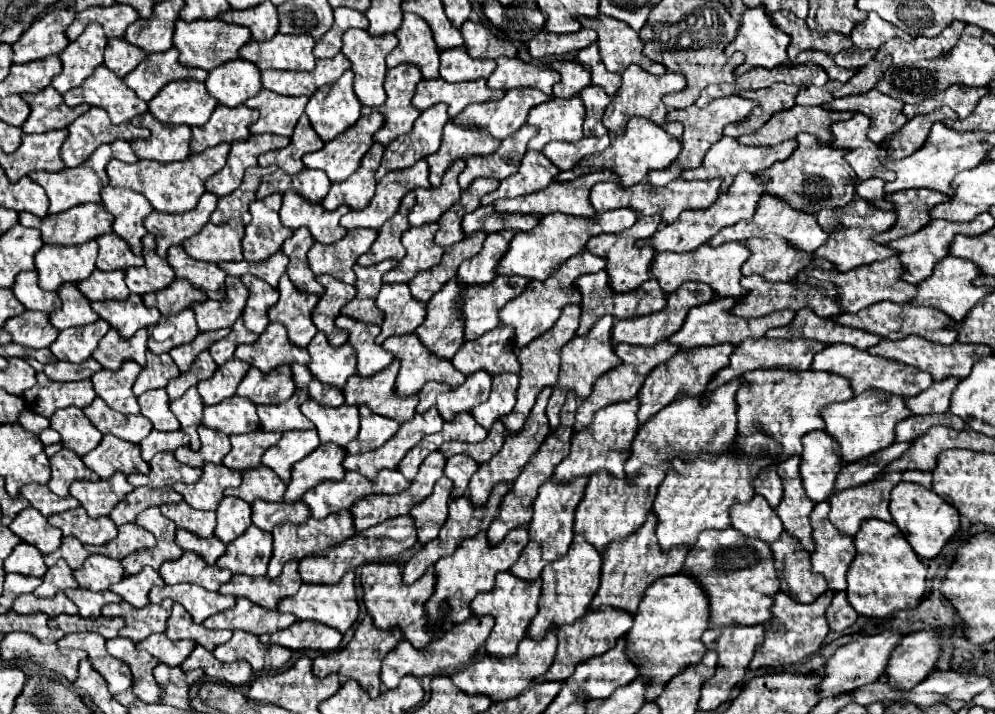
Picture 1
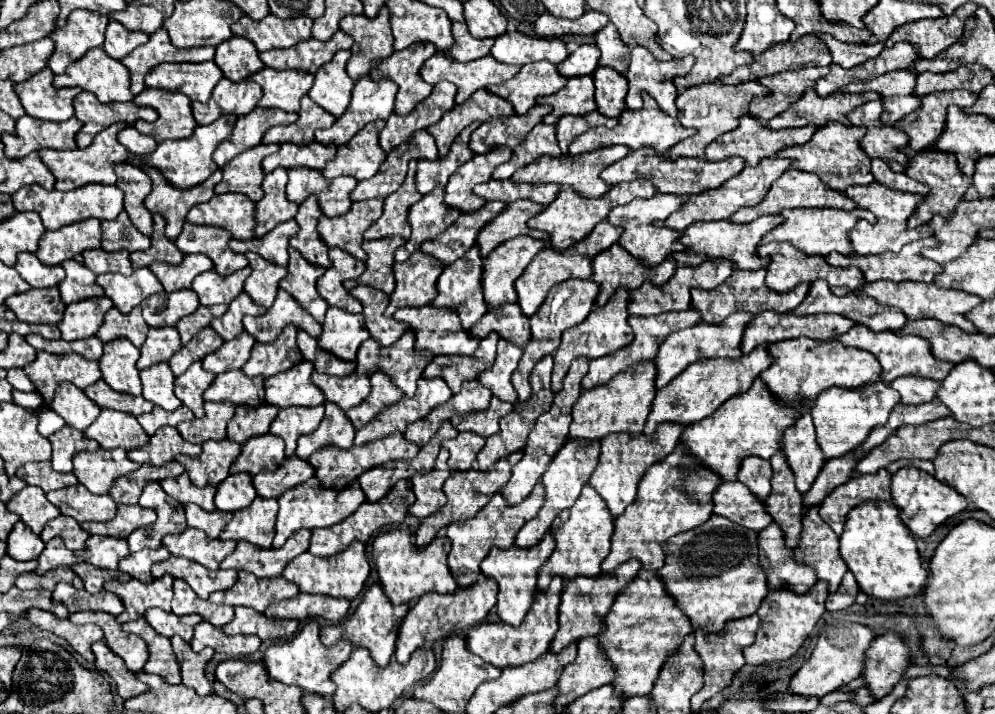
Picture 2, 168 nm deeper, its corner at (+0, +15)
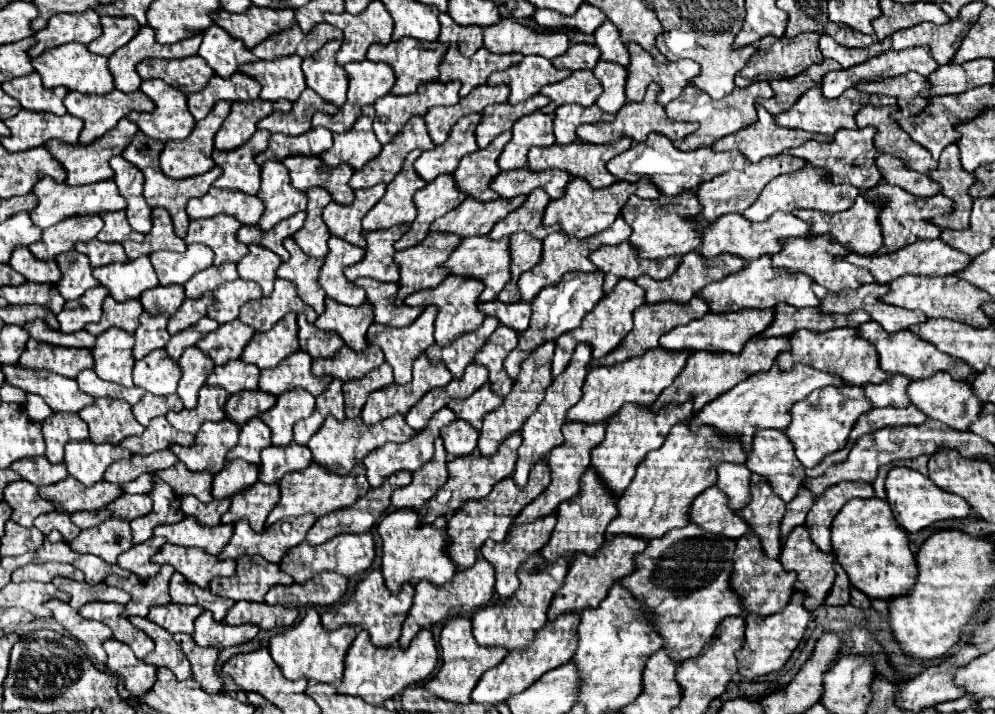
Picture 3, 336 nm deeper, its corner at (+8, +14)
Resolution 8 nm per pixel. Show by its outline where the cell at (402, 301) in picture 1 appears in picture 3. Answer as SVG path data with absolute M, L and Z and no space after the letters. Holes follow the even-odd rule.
M430 233L420 245L396 253L396 263L400 265L400 291L396 305L420 289L438 285L446 277L446 259L458 247L462 237L456 233Z

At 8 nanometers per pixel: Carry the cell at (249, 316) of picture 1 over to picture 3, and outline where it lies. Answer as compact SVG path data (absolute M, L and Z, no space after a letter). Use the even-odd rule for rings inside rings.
M250 245L250 253L238 263L238 273L242 279L254 281L262 287L264 295L272 293L276 269L280 267L280 257L262 245Z

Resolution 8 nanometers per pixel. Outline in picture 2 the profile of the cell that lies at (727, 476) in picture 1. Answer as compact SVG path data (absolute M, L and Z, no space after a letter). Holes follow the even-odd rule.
M758 378L748 392L728 400L716 416L710 416L700 424L686 426L680 436L680 444L686 446L688 454L692 454L698 464L716 474L722 482L732 482L736 480L746 456L772 456L774 450L780 452L784 430L792 426L794 420L792 412L784 412L784 408L776 408L776 404L772 404L772 396L764 392L764 384L760 384Z

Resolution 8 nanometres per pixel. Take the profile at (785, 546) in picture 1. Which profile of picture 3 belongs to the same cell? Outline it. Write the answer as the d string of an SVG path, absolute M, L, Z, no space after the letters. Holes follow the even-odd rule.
M746 533L736 541L734 549L734 569L730 575L730 585L732 589L742 597L742 607L744 607L744 617L746 615L758 615L758 617L768 617L774 613L780 613L784 605L788 603L788 597L794 593L794 573L786 573L780 565L780 561L770 559L762 553L760 541L756 535Z

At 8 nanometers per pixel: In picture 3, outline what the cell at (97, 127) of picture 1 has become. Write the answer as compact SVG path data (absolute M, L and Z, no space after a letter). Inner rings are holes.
M140 89L138 91L132 91L132 93L124 93L124 91L110 91L106 95L84 95L84 93L78 93L78 91L70 91L64 99L64 105L68 109L70 115L78 117L84 121L84 129L80 133L80 143L92 143L96 139L100 139L106 131L114 129L116 123L126 117L130 111L152 111L154 109L154 103L148 95L144 95Z

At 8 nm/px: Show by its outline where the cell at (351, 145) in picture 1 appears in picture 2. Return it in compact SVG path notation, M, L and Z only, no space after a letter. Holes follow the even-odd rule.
M366 76L364 80L358 80L356 86L354 86L354 92L352 92L352 102L350 106L346 108L346 112L334 122L332 128L328 130L316 130L314 132L314 140L324 144L324 146L346 146L366 124L370 122L376 122L376 120L388 120L388 116L392 114L392 108L394 108L394 98L396 98L396 84L392 84L390 80L380 80L380 82L372 82L370 76Z

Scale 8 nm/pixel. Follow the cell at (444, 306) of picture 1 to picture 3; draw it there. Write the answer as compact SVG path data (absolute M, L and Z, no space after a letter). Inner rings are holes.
M466 237L460 241L460 245L452 251L446 265L452 275L464 275L464 277L480 277L484 281L484 293L480 295L480 301L494 301L498 293L504 289L504 285L510 281L510 237L502 239L490 239L484 237Z

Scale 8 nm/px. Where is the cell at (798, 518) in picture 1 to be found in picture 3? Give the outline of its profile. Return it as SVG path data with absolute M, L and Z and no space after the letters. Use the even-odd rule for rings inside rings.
M752 475L750 493L750 503L738 515L748 521L750 531L760 539L762 551L776 559L780 555L780 521L786 513L786 503L772 493L772 487L760 475Z

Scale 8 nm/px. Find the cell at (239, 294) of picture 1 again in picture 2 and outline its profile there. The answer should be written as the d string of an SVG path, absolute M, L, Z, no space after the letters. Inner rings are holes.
M246 266L240 272L234 272L232 276L216 276L214 270L200 274L192 282L192 290L198 294L202 306L214 306L214 304L230 304L244 288L244 280L250 276L252 268Z

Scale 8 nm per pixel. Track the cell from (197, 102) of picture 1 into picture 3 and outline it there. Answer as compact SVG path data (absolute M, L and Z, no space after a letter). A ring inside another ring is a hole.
M194 55L184 59L144 59L138 63L138 75L142 79L162 79L190 95L204 89L214 71L200 55Z

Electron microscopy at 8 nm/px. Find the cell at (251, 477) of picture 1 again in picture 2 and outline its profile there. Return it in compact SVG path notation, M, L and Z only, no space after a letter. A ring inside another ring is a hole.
M264 434L248 440L248 444L242 446L242 452L232 464L230 474L246 472L250 476L256 476L262 470L278 470L284 458L284 442L276 440L276 436Z

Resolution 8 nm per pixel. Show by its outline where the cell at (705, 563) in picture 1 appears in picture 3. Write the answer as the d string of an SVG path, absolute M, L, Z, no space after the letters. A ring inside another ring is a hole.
M698 525L670 529L664 537L652 539L650 545L636 555L636 573L620 579L634 599L642 601L644 617L664 639L664 649L674 663L696 657L712 639L724 617L740 615L740 597L730 587L732 553L736 543L726 537L712 537Z

